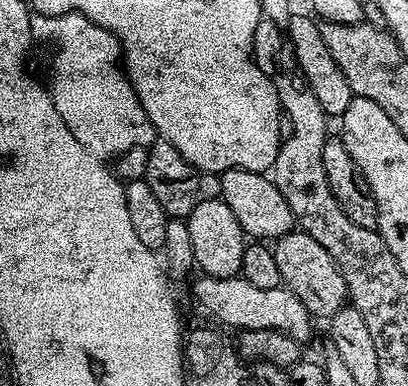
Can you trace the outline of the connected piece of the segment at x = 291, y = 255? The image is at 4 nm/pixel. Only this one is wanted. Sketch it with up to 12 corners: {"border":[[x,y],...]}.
{"border":[[295,228],[271,249],[285,289],[328,320],[349,289],[319,240]]}

